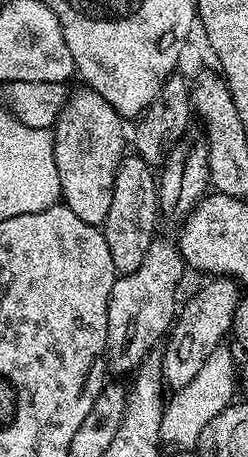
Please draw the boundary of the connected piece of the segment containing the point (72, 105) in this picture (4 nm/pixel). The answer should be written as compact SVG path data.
M91 89L83 90L73 90L69 94L68 99L64 102L62 113L56 119L56 126L51 128L54 141L54 161L58 165L58 181L63 206L68 207L70 213L82 217L82 221L103 225L110 213L110 201L114 201L116 170L126 154L126 148L124 148L125 124L120 114L99 93Z

